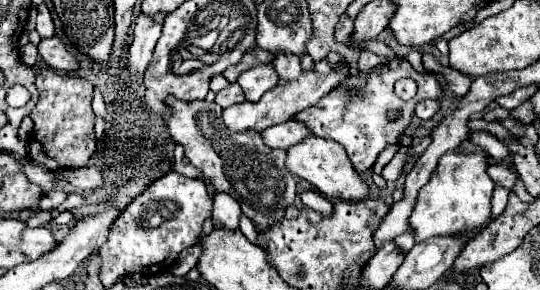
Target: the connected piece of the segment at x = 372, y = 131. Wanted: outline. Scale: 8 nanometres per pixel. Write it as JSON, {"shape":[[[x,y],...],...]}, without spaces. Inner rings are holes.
{"shape":[[[403,58],[397,62],[387,62],[381,68],[361,72],[359,76],[347,76],[345,82],[335,86],[317,104],[305,108],[305,112],[299,112],[291,120],[303,122],[315,136],[327,136],[327,138],[339,142],[341,146],[345,146],[347,156],[353,162],[355,170],[359,174],[363,174],[365,170],[369,170],[377,162],[377,156],[387,146],[399,144],[399,138],[405,134],[405,130],[409,128],[409,124],[415,116],[413,110],[415,110],[417,102],[421,102],[425,98],[439,100],[443,96],[445,96],[445,88],[435,78],[435,74],[431,74],[431,72],[421,74]],[[405,76],[413,78],[417,82],[417,96],[409,102],[403,102],[401,98],[397,98],[395,90],[393,90],[395,82],[399,78],[405,78]],[[383,110],[387,110],[387,112],[401,110],[401,118],[395,122],[389,122],[389,118],[387,118],[387,114],[383,114]]]}

